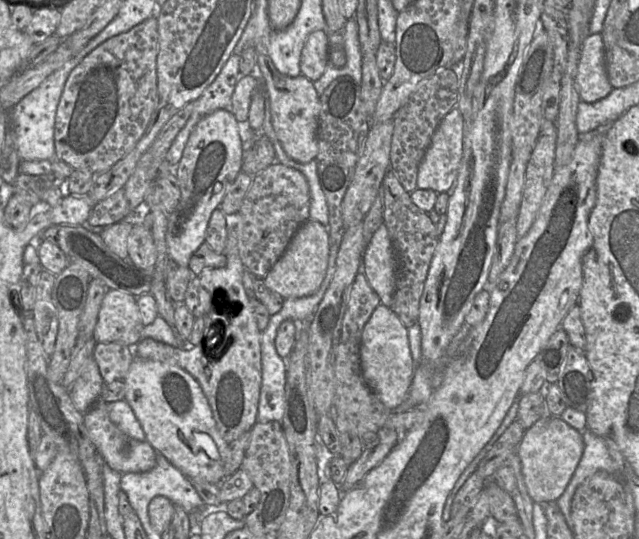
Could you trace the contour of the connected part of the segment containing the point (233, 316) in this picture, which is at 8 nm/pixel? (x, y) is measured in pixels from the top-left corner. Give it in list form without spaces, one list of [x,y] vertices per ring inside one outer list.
[[[227,253],[227,264],[223,268],[206,268],[198,275],[201,284],[212,297],[211,310],[208,312],[204,324],[212,325],[199,345],[174,347],[156,341],[152,338],[142,338],[134,347],[137,358],[166,362],[179,366],[192,374],[203,387],[217,422],[222,437],[228,442],[239,438],[243,433],[250,431],[257,423],[258,406],[262,385],[262,331],[257,325],[253,308],[243,285],[245,267],[239,253]]]

